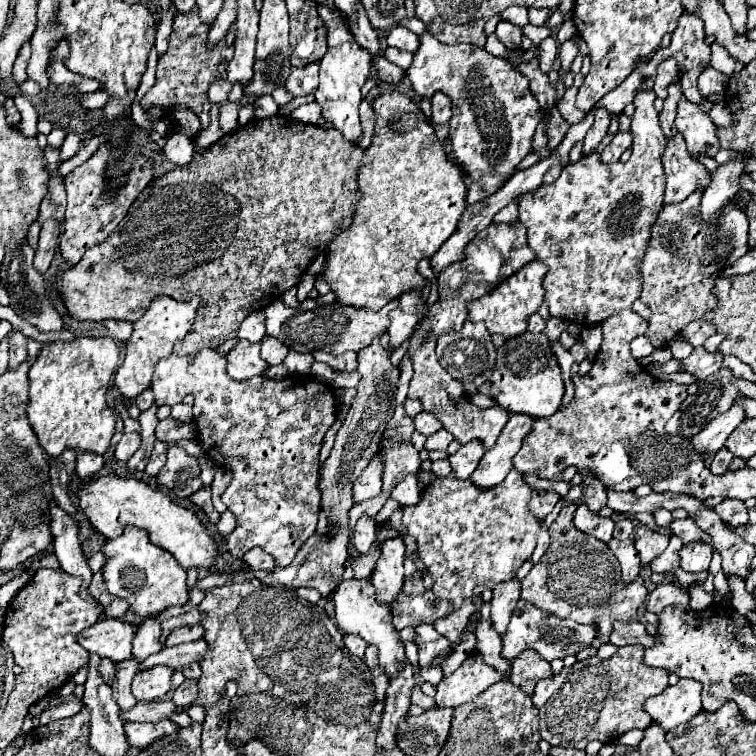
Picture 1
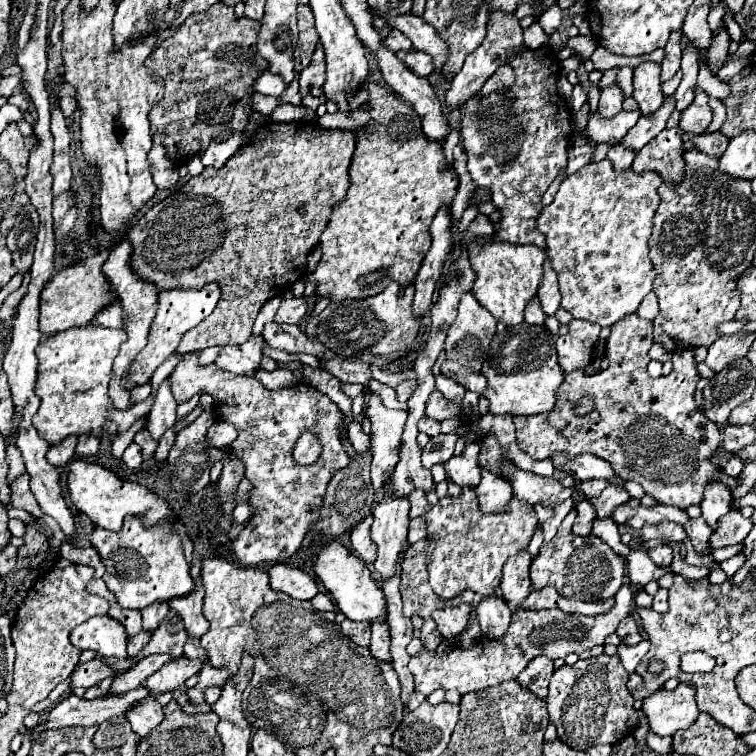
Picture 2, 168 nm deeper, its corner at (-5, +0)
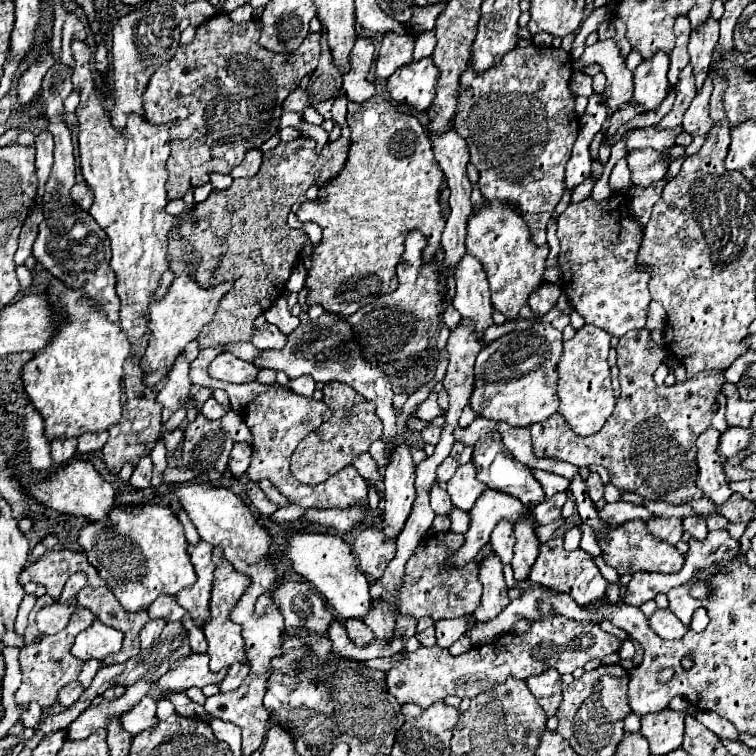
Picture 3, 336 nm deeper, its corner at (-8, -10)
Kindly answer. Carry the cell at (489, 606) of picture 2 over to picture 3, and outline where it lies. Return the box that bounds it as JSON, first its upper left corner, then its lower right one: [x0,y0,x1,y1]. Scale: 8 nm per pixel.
[473,552,509,622]

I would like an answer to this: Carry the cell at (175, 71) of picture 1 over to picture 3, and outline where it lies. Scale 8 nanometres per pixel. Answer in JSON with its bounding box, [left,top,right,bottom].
[143,14,319,200]

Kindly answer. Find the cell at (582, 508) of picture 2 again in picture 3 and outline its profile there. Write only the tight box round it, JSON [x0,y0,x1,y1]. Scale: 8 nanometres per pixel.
[563,526,581,552]

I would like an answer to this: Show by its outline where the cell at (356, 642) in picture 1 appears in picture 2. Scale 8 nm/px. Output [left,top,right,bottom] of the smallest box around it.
[342,620,370,648]

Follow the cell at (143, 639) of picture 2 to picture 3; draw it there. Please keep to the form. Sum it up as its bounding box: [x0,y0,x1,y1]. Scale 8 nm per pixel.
[141,618,167,648]

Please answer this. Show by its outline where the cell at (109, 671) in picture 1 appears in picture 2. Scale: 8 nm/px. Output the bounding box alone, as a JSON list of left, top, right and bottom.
[70,656,116,688]

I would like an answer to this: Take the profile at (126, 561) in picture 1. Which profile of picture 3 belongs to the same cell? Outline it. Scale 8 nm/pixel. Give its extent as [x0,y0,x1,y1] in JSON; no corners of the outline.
[79,504,195,612]

